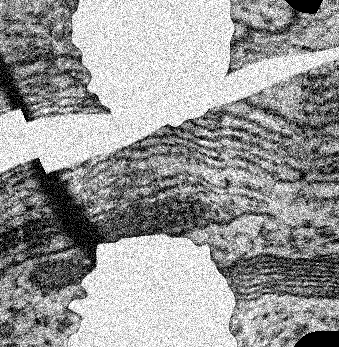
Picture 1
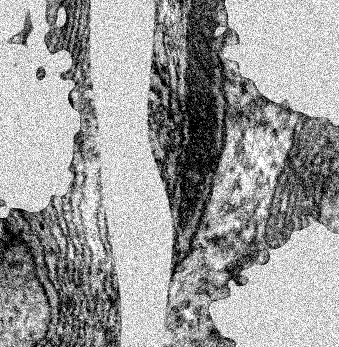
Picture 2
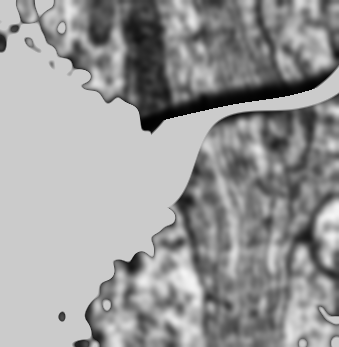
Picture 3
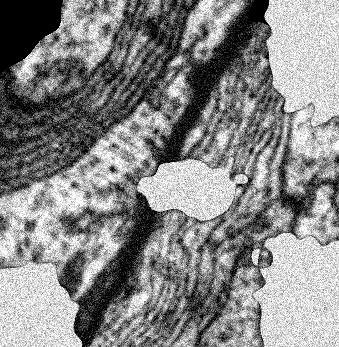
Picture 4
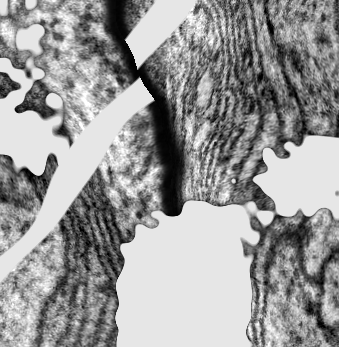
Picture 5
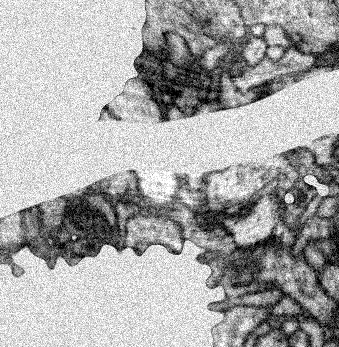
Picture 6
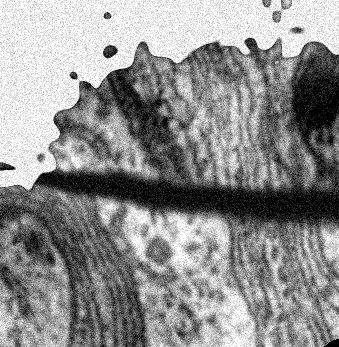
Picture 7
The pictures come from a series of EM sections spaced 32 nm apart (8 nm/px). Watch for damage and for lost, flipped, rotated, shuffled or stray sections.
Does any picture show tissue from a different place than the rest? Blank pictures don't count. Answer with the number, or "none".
6

